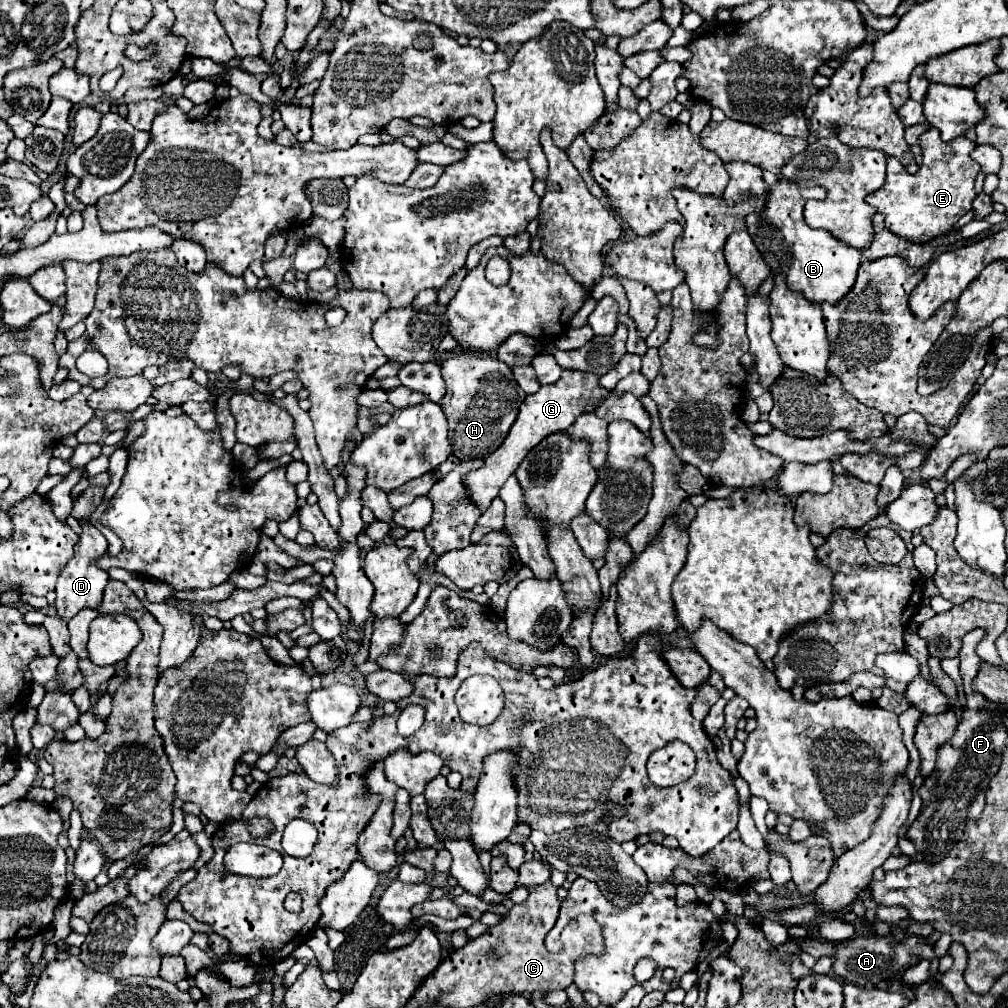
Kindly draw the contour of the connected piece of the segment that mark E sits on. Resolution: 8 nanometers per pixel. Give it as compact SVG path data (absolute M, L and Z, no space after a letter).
M929 128L925 134L921 134L919 146L923 150L923 162L921 162L917 174L913 174L913 176L907 174L907 170L903 170L903 166L897 158L887 158L887 180L885 180L885 184L877 192L869 194L865 200L877 212L885 214L887 228L893 234L897 234L909 242L915 242L915 244L927 244L933 238L949 234L953 230L953 226L957 224L957 220L971 210L971 202L977 196L973 190L973 182L975 182L975 176L979 172L979 164L971 160L971 152L973 152L975 144L971 140L967 140L965 136L959 136L953 142L941 142L939 130Z

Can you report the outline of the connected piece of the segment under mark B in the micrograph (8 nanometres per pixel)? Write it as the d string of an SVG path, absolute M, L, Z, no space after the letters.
M765 172L763 180L769 184L769 196L759 218L747 218L747 232L753 238L757 250L763 254L771 272L783 272L787 278L787 286L793 292L803 294L813 304L831 304L835 306L851 286L855 284L857 270L861 264L861 254L857 248L847 246L841 240L835 240L827 230L813 230L803 220L803 206L809 198L823 200L825 190L821 186L815 188L799 188L793 182L787 182L781 174Z

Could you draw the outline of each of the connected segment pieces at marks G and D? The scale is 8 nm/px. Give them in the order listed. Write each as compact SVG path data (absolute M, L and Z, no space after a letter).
M565 370L557 384L541 386L537 394L531 394L523 400L523 404L519 408L519 416L517 416L515 424L511 426L503 446L499 446L499 450L495 454L487 456L479 470L469 472L463 478L467 496L481 512L485 512L489 508L489 504L499 496L501 486L517 470L517 466L523 462L523 458L529 454L531 448L535 448L547 434L555 434L555 432L569 428L579 414L595 410L607 398L609 392L605 388L601 388L597 380L599 380L599 376L595 376L595 374L579 374L575 370Z
M89 522L81 524L83 534L79 538L79 542L75 544L75 556L71 558L71 562L67 562L67 566L61 570L59 580L57 580L57 600L55 600L55 610L57 616L61 616L63 620L71 620L77 612L81 612L83 608L91 608L97 610L101 600L103 600L103 590L107 586L109 574L101 568L97 568L97 560L103 552L107 552L107 540L105 536Z

